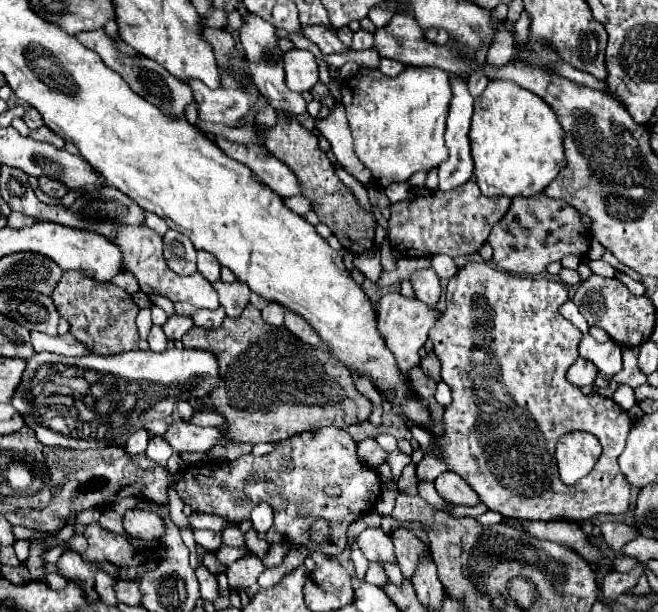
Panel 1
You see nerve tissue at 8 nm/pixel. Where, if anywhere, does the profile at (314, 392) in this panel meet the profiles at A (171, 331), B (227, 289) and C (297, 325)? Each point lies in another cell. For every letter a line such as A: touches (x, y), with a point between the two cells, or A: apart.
A: touches (186, 332)
B: touches (238, 315)
C: touches (300, 338)

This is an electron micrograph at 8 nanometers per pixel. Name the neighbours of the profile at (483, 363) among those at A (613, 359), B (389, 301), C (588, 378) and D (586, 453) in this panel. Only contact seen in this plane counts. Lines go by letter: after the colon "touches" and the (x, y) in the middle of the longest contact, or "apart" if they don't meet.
A: touches (578, 345)
B: touches (433, 324)
C: touches (568, 379)
D: touches (594, 463)

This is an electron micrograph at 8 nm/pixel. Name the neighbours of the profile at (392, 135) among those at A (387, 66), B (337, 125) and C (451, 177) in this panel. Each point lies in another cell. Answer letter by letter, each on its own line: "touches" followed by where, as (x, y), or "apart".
A: touches (391, 76)
B: touches (353, 142)
C: touches (445, 123)

